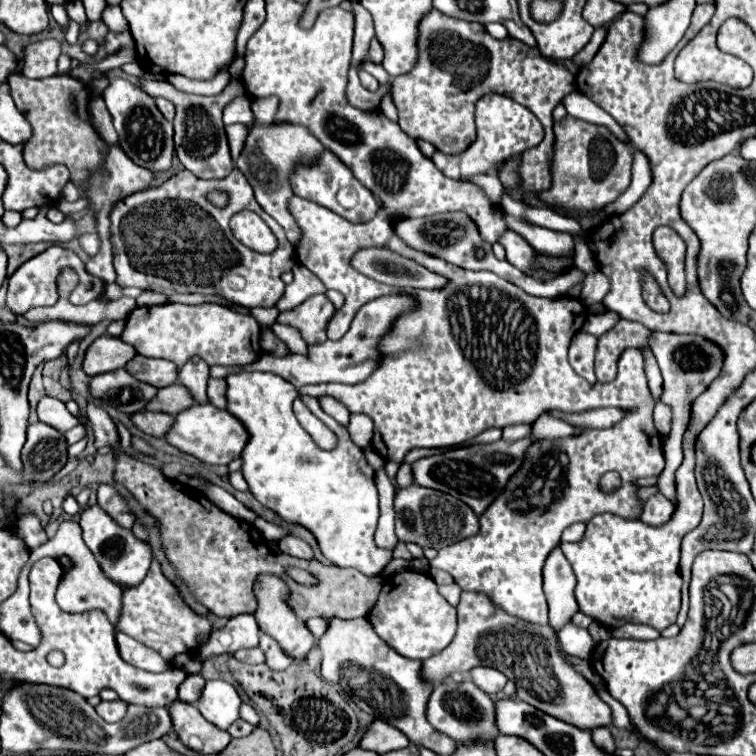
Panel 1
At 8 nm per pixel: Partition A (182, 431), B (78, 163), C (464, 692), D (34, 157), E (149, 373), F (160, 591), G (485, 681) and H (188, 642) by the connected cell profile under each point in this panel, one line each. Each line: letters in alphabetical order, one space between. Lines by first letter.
A
B D
C
E
F H
G

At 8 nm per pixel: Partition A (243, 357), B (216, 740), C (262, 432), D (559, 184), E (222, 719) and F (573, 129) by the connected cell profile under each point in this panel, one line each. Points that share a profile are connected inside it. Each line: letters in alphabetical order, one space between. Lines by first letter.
A
B
C
D F
E

